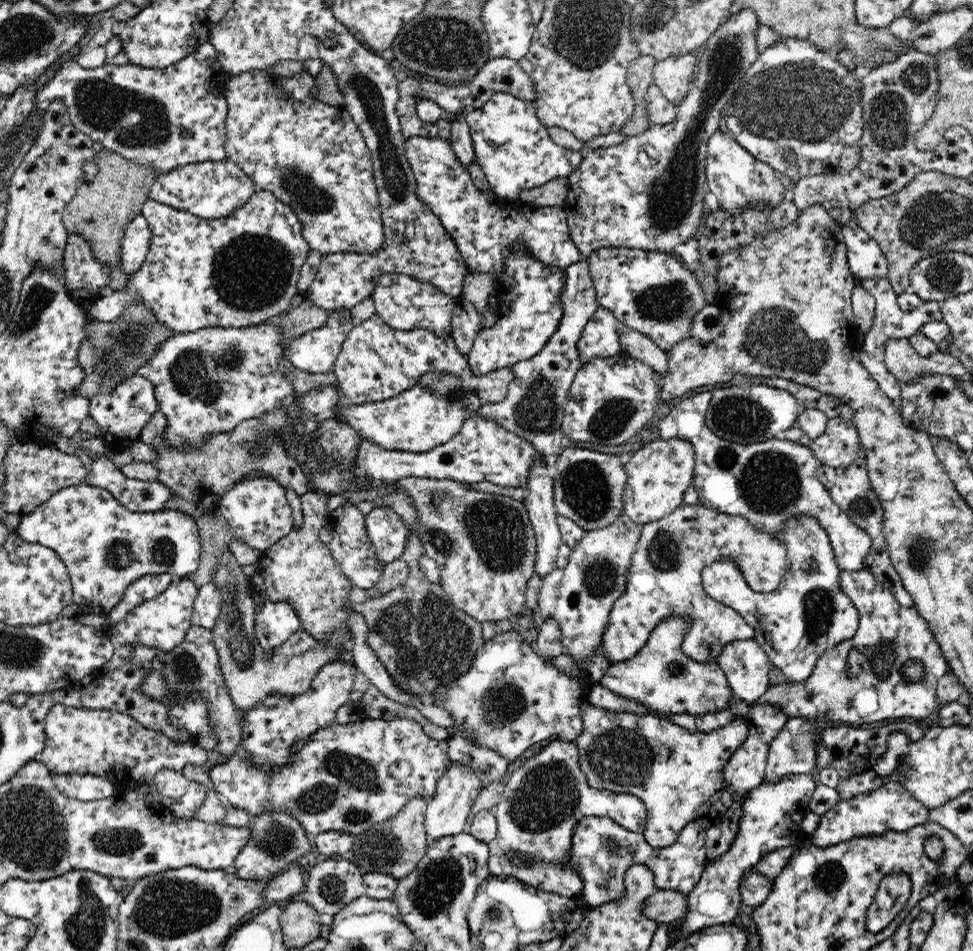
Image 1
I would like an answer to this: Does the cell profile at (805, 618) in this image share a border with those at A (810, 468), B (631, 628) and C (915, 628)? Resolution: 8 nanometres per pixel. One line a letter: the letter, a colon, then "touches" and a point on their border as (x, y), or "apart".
A: touches (821, 528)
B: touches (747, 586)
C: touches (842, 639)

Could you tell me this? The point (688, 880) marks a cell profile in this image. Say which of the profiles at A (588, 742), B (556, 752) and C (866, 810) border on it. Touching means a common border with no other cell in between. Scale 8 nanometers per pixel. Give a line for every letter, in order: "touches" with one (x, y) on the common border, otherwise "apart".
A: touches (667, 845)
B: touches (571, 839)
C: apart

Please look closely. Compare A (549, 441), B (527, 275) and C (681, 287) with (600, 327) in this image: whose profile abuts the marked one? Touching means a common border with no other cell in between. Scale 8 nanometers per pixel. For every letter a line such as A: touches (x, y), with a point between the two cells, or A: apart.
A: touches (579, 335)
B: apart
C: touches (612, 312)

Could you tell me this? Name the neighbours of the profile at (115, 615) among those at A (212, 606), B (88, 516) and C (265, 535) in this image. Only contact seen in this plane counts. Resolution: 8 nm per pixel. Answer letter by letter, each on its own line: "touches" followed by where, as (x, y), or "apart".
A: apart
B: touches (132, 582)
C: apart

